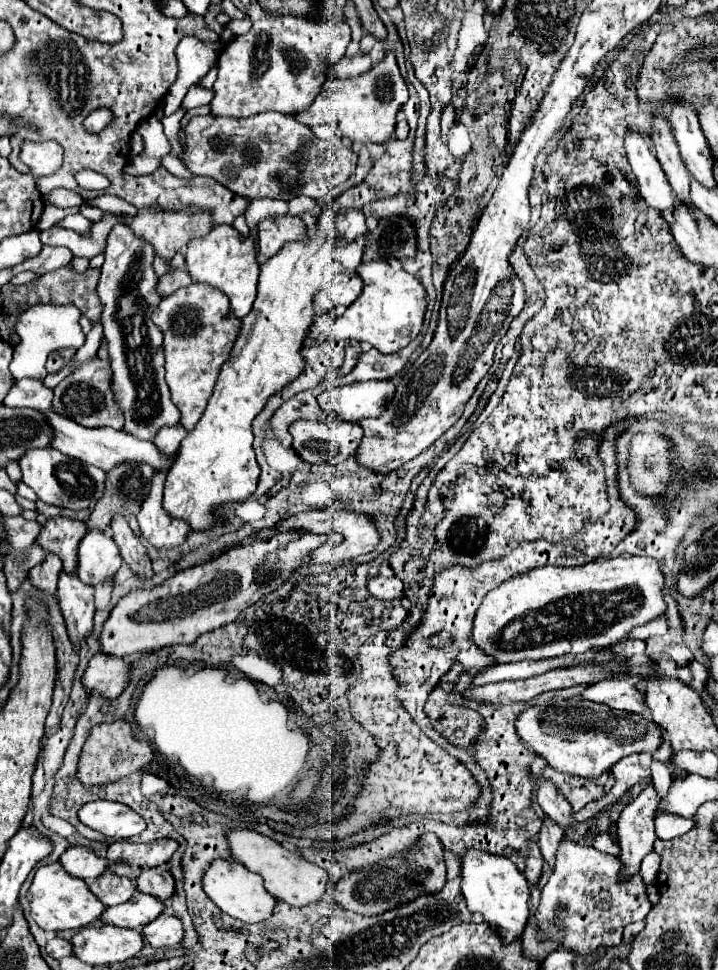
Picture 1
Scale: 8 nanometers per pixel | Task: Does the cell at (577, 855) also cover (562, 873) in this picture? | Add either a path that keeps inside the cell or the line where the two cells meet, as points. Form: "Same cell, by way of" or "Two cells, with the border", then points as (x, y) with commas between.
Same cell, by way of (568, 864)

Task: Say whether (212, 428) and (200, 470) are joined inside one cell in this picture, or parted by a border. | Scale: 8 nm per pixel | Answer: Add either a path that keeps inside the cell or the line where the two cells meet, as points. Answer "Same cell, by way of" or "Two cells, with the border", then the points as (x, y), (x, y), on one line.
Same cell, by way of (208, 449)

